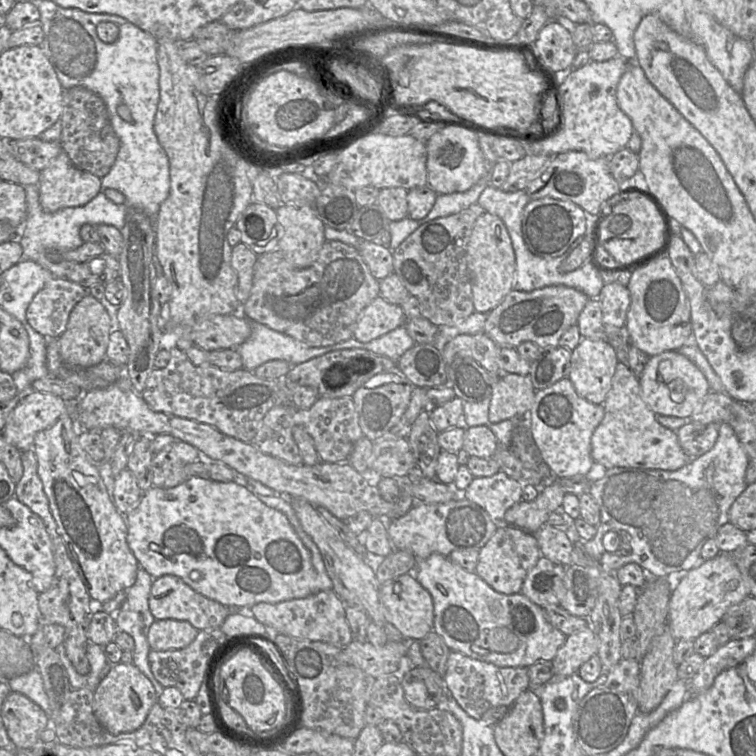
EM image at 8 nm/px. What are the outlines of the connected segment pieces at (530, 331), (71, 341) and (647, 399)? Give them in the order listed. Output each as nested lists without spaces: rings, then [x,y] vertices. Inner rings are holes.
[[[565,285],[547,286],[531,292],[511,290],[492,311],[484,326],[484,334],[500,348],[516,348],[524,342],[535,343],[540,349],[554,348],[564,332],[576,325],[589,297]]]
[[[87,293],[70,313],[66,330],[58,338],[59,353],[70,366],[90,367],[107,360],[106,350],[114,323],[101,302]]]
[[[678,351],[650,356],[638,380],[643,401],[656,415],[690,419],[711,391],[699,368]]]

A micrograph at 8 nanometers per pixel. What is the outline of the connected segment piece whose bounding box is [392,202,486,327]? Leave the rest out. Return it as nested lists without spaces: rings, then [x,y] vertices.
[[[479,203],[420,225],[392,251],[393,273],[420,304],[421,316],[439,326],[454,325],[474,311],[466,250],[476,220],[486,212]]]

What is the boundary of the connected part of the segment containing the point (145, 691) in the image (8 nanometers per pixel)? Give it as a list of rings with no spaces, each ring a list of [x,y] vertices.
[[[133,663],[111,665],[93,694],[93,712],[101,726],[113,735],[137,730],[157,702],[150,680]]]

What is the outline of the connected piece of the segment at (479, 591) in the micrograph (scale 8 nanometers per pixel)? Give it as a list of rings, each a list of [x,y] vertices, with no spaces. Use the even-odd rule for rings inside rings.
[[[432,554],[424,560],[419,560],[416,580],[430,593],[433,600],[433,631],[443,638],[452,651],[499,667],[529,667],[540,660],[552,661],[567,637],[547,621],[542,607],[521,592],[497,592],[475,571],[468,572],[440,554]]]

